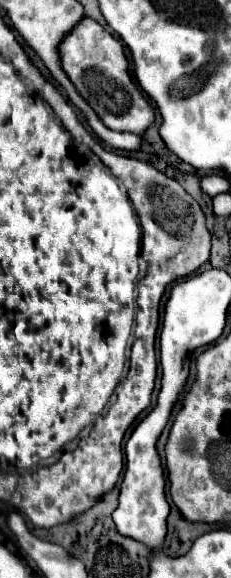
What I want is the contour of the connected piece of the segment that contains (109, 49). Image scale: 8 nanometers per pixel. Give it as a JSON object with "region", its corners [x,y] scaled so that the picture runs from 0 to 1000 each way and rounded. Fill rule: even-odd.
{"region":[[[368,28],[333,45],[316,45],[255,76],[255,100],[333,159],[420,194],[420,201],[437,201],[463,221],[506,228],[619,232],[662,215],[671,194],[550,125],[558,107],[532,93],[524,73],[498,69],[429,38]]]}

